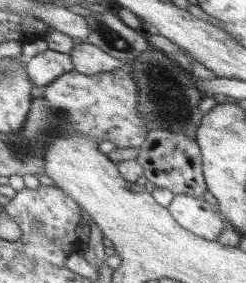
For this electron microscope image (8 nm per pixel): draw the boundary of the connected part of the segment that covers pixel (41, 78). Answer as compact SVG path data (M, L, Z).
M42 51L42 53L34 55L32 59L26 59L24 71L26 71L28 83L32 87L44 89L52 81L56 81L60 75L70 73L74 69L70 65L70 57L68 55L56 53L56 51Z

